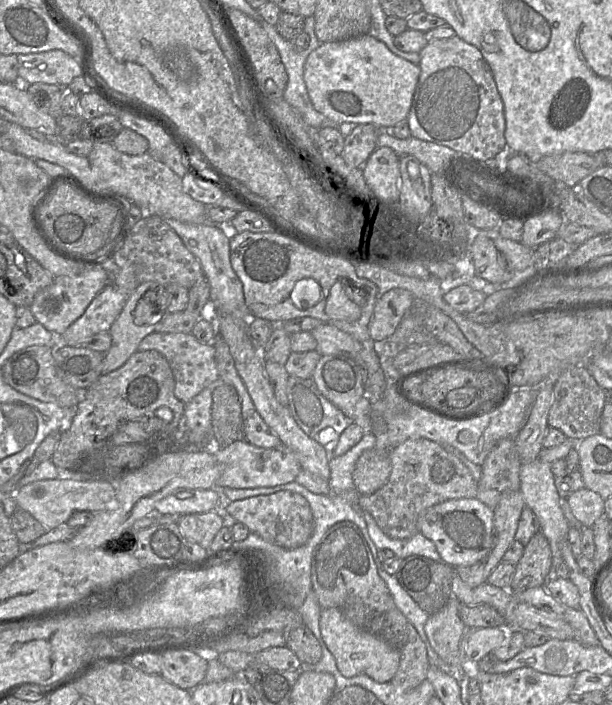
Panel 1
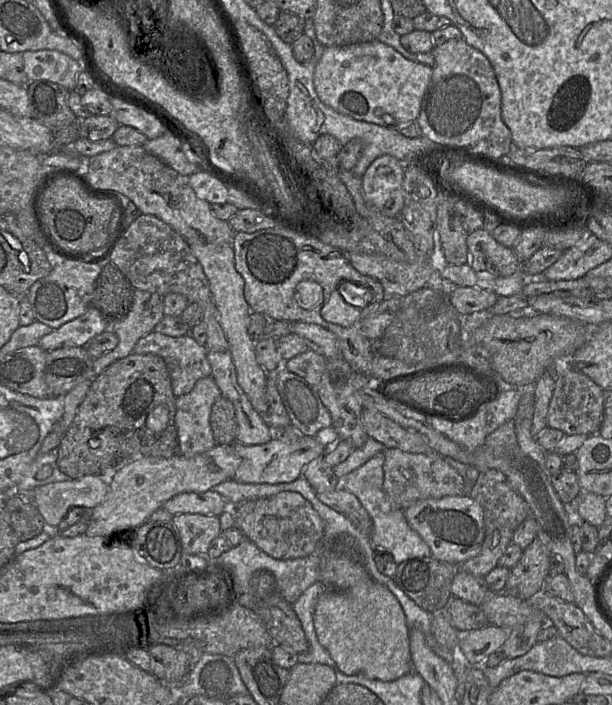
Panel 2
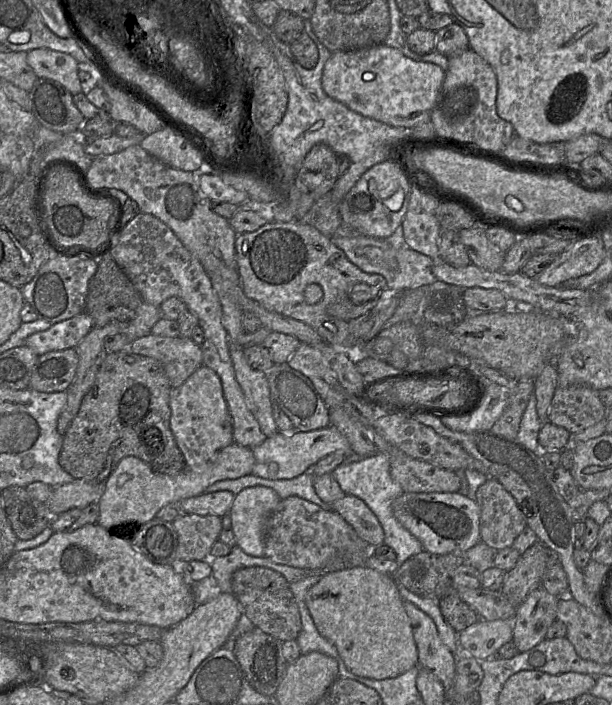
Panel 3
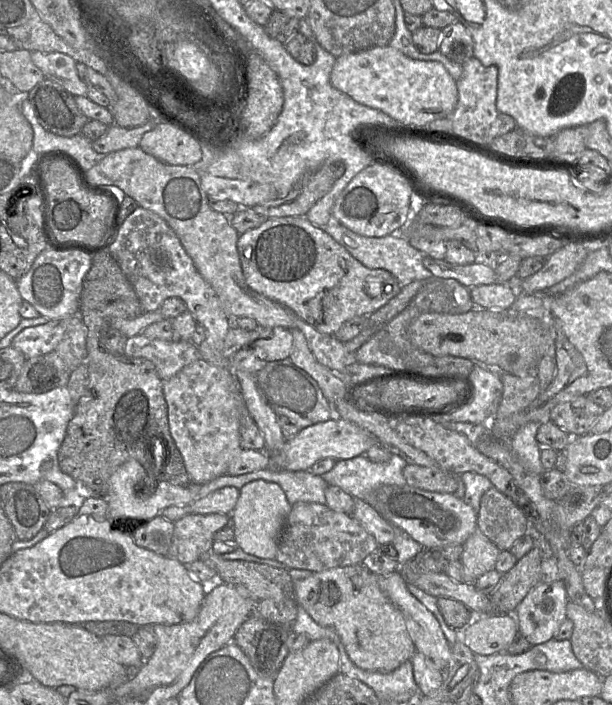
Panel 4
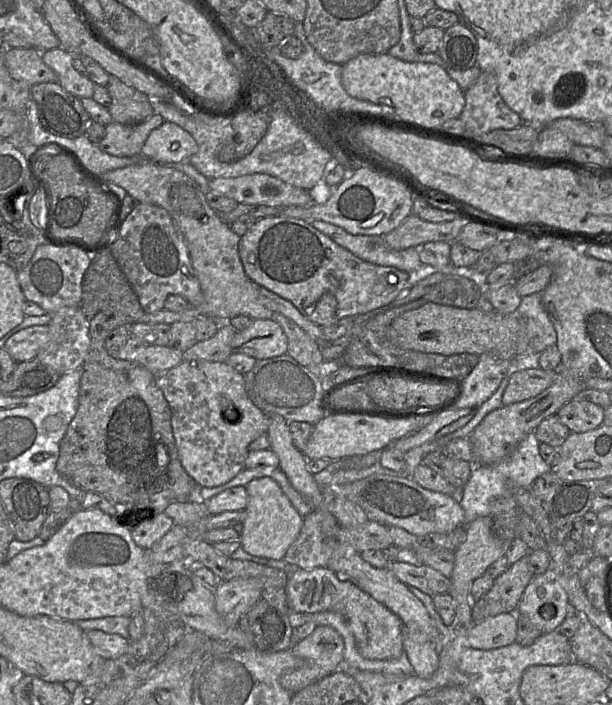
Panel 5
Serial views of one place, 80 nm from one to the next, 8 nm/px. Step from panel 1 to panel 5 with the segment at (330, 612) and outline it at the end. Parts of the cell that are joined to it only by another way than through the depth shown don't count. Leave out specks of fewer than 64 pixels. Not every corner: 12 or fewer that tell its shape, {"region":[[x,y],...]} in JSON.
{"region":[[329,567],[299,568],[291,611],[334,612],[369,660],[403,652],[403,622]]}

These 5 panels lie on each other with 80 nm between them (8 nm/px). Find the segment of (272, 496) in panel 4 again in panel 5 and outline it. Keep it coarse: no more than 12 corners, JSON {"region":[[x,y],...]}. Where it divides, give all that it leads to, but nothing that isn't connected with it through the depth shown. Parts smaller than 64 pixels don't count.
{"region":[[255,478],[240,546],[283,559],[303,517],[273,479]]}

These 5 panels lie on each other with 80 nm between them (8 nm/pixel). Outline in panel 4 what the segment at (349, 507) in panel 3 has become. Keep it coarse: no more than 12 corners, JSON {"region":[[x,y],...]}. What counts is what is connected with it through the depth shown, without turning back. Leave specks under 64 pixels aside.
{"region":[[365,500],[350,515],[379,545],[392,543],[394,526]]}

